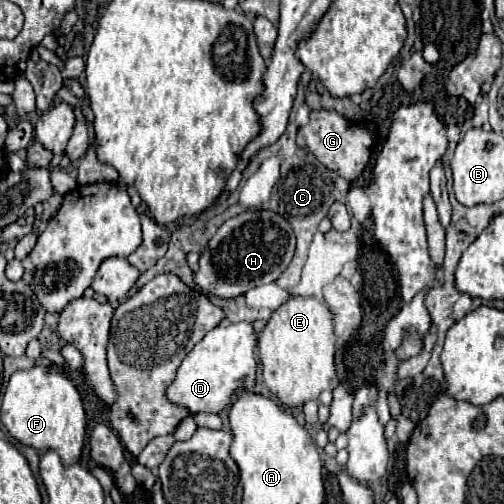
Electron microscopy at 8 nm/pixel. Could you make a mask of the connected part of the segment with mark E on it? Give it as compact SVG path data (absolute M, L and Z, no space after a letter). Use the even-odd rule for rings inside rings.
M310 296L288 300L274 310L268 326L260 332L258 356L266 386L286 408L298 408L308 400L318 400L322 390L334 390L340 382L334 368L334 346L334 316L326 302Z

